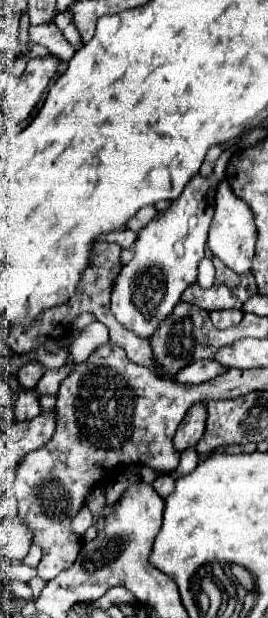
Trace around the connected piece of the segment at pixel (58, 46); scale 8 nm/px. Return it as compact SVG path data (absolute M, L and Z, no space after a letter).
M43 23L37 27L29 27L29 37L31 37L31 43L43 45L49 53L57 55L63 61L69 61L75 53L75 49L67 43L67 39L61 35L55 23Z

